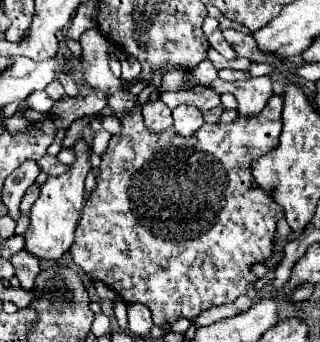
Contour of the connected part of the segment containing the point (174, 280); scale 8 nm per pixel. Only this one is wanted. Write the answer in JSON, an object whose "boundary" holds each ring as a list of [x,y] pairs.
{"boundary":[[[89,28],[81,34],[79,38],[79,44],[83,48],[83,56],[81,56],[81,66],[83,66],[83,78],[87,80],[87,84],[91,88],[97,88],[97,90],[103,90],[107,96],[109,96],[109,108],[113,108],[115,116],[119,116],[123,120],[123,130],[121,134],[113,136],[109,140],[109,146],[101,158],[101,164],[99,164],[99,170],[101,174],[97,176],[97,190],[87,196],[85,200],[85,208],[81,212],[81,220],[79,220],[79,226],[77,226],[77,232],[75,232],[75,242],[73,246],[69,248],[71,252],[71,258],[73,262],[87,274],[91,276],[93,280],[101,280],[105,282],[109,288],[113,288],[127,304],[133,304],[133,302],[141,302],[145,304],[151,314],[153,314],[153,322],[157,326],[163,326],[163,324],[173,324],[177,322],[179,318],[195,318],[199,316],[203,310],[211,308],[211,306],[221,306],[221,304],[227,304],[227,302],[233,302],[237,296],[241,294],[247,294],[247,286],[249,284],[255,284],[257,276],[253,276],[249,272],[249,266],[255,264],[255,262],[263,262],[265,258],[271,256],[271,240],[275,236],[275,226],[277,222],[283,218],[283,208],[273,202],[261,188],[257,188],[255,182],[249,182],[253,180],[251,178],[251,164],[255,158],[267,154],[269,150],[273,150],[277,144],[279,144],[279,134],[281,134],[281,128],[283,128],[283,120],[281,120],[281,110],[283,110],[283,96],[271,96],[267,106],[263,108],[263,112],[251,120],[243,120],[243,118],[237,118],[233,124],[229,126],[221,126],[221,124],[205,124],[203,128],[199,128],[199,132],[191,138],[183,138],[179,136],[173,128],[161,132],[161,134],[155,134],[155,132],[149,132],[143,124],[143,116],[141,112],[135,108],[135,98],[137,96],[131,96],[129,92],[125,92],[121,88],[121,80],[117,76],[113,76],[111,68],[109,68],[109,42],[101,36],[101,32],[97,28]]]}

